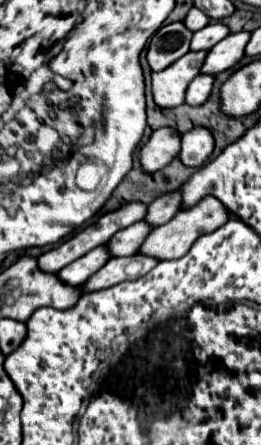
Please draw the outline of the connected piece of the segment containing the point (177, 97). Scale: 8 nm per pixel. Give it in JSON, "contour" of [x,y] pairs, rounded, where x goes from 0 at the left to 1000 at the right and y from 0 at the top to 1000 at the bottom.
{"contour":[[[716,117],[693,135],[663,139],[617,162],[586,162],[586,220],[617,243],[670,243],[709,229],[709,202],[724,184],[770,162],[770,144],[793,117]]]}

